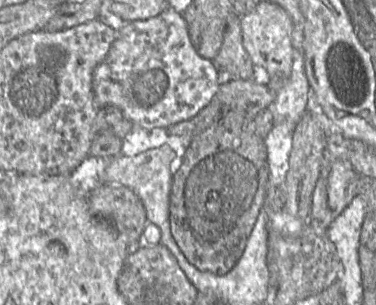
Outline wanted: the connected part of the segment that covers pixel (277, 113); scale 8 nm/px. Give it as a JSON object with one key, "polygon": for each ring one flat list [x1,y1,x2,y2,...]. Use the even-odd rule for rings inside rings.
{"polygon":[[293,48,291,73,286,79,270,79,266,84,276,93,274,101,267,107,273,115,274,126,282,122,297,124,307,111,309,84,304,70,303,54]]}

